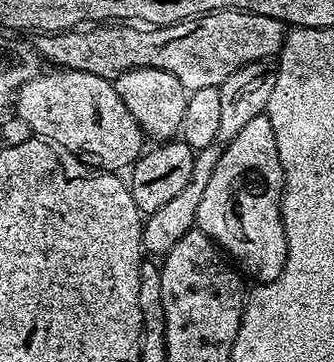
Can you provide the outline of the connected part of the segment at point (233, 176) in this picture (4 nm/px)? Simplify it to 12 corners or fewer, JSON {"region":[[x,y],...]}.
{"region":[[267,115],[226,141],[195,222],[255,282],[287,261]]}

